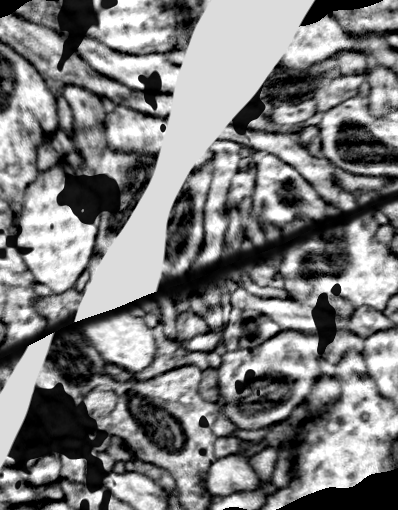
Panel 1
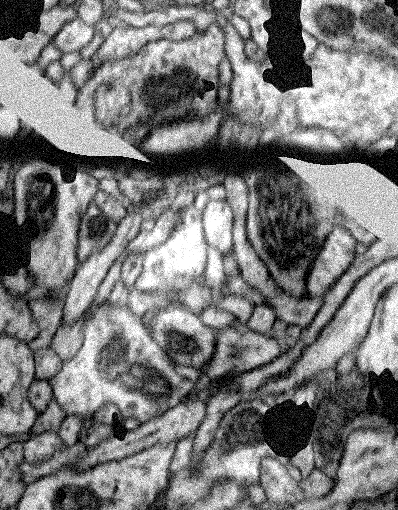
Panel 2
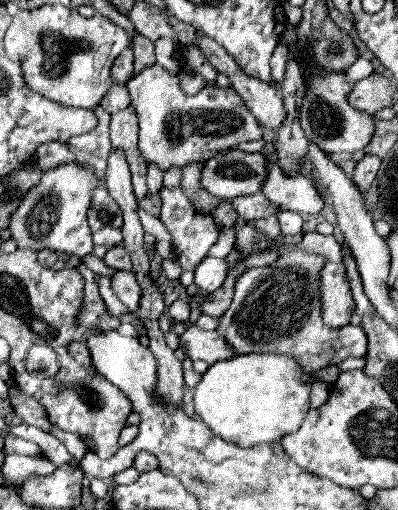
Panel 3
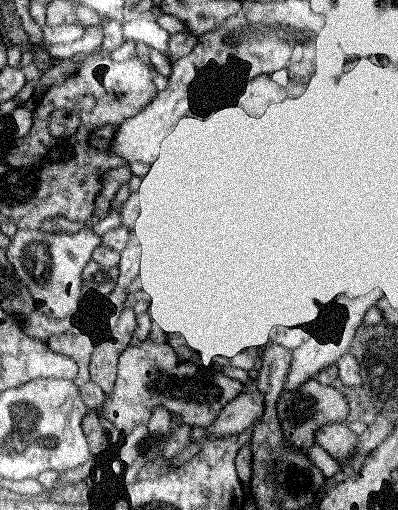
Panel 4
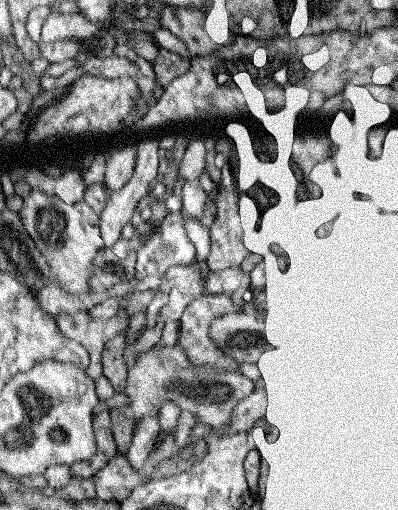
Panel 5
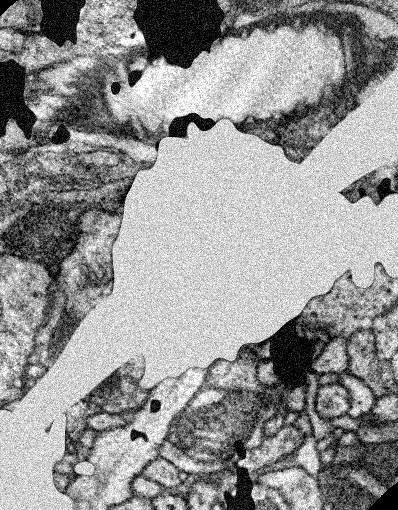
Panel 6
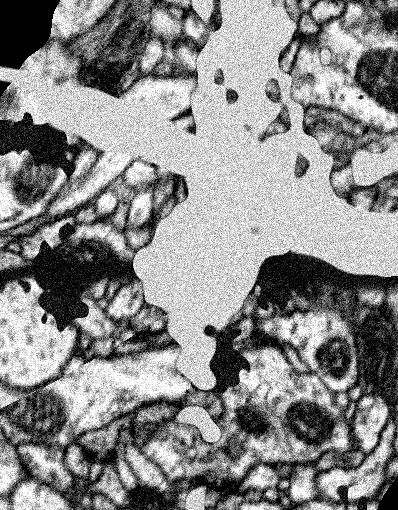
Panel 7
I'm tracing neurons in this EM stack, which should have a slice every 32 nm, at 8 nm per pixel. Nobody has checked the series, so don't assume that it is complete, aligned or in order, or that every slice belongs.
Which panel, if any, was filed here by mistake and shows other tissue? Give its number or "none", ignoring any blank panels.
6

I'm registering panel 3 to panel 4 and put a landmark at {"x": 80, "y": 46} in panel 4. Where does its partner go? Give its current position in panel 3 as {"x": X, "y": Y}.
{"x": 45, "y": 440}

